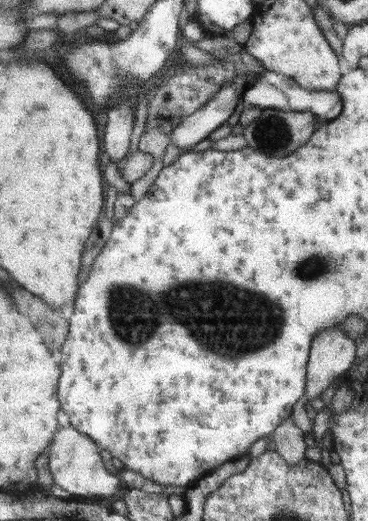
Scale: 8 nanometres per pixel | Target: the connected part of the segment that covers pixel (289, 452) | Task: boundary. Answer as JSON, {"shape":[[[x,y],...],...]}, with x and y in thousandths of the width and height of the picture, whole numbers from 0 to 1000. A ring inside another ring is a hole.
{"shape":[[[783,798],[742,825],[742,833],[731,835],[734,846],[747,854],[747,866],[785,893],[807,893],[818,887],[829,868],[832,854],[823,852],[823,837],[813,821]]]}

